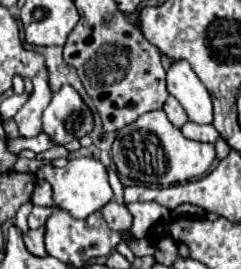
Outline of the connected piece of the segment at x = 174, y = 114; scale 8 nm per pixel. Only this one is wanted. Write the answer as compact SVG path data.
M170 95L170 97L166 99L166 103L164 103L164 111L166 111L170 123L172 123L174 127L178 127L178 129L188 121L188 115L184 113L182 105L180 105L172 95Z

